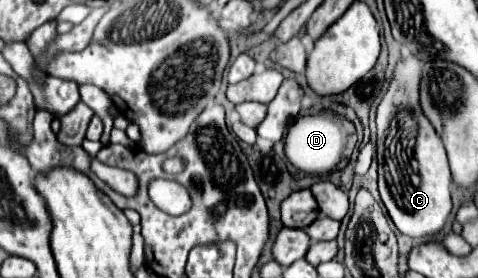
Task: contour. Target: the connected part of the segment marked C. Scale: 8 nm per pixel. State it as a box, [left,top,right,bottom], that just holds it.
[376,57,452,241]

